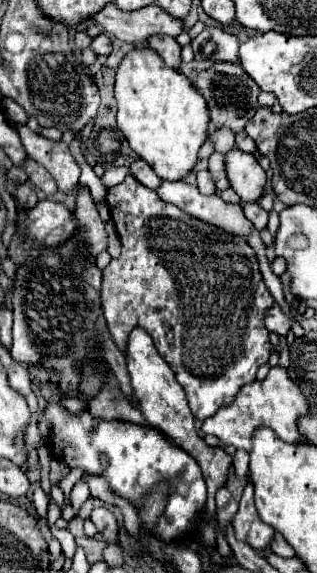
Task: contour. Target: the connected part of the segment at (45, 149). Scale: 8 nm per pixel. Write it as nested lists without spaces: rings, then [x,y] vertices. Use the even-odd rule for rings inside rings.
[[[22,125],[18,127],[20,139],[22,139],[22,147],[26,149],[28,157],[34,159],[36,163],[40,163],[56,181],[60,191],[70,191],[74,189],[74,185],[78,185],[78,177],[80,177],[80,167],[74,163],[68,143],[64,141],[52,141],[46,139],[44,135],[38,135],[36,131],[32,131],[30,127]]]

